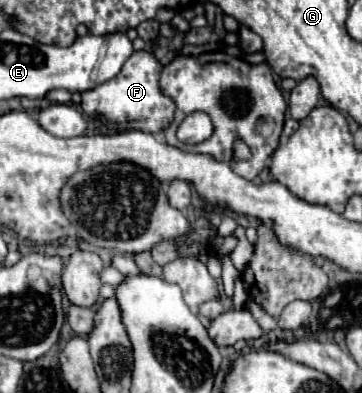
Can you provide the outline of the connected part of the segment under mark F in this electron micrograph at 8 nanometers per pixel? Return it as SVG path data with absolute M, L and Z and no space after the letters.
M149 49L135 51L123 65L121 73L113 77L111 81L97 85L91 91L83 93L81 109L85 115L101 115L109 123L127 123L127 121L145 121L147 133L159 133L173 121L175 115L175 103L169 99L161 87L159 87L159 75L163 65L155 59L155 55Z

